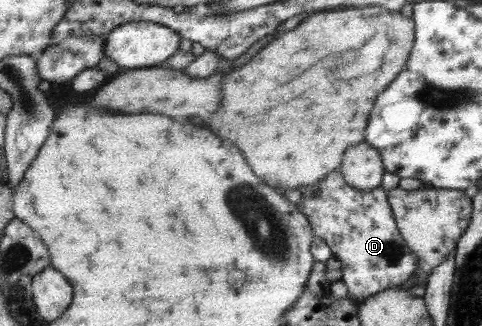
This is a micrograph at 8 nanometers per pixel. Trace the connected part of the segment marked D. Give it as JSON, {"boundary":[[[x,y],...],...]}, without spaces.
{"boundary":[[[337,172],[325,175],[316,184],[319,190],[313,197],[301,195],[301,202],[296,207],[309,220],[313,235],[321,238],[332,257],[339,261],[346,299],[361,302],[387,287],[408,286],[408,278],[418,269],[418,256],[411,254],[394,223],[385,189],[356,191]]]}

